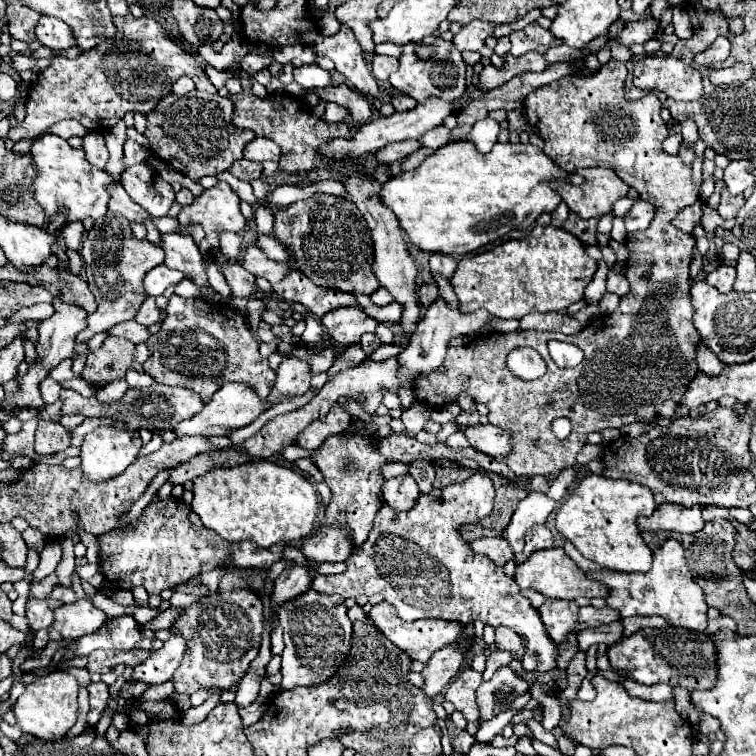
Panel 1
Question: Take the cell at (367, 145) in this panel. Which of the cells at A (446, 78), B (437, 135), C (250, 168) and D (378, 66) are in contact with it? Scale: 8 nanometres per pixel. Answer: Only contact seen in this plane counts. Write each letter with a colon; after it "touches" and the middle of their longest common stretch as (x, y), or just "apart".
A: touches (441, 98)
B: touches (428, 130)
C: apart
D: apart

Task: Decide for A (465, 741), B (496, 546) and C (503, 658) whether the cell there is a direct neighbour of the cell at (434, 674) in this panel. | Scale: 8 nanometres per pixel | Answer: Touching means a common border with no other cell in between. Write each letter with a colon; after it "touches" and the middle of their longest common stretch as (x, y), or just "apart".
A: apart
B: apart
C: apart

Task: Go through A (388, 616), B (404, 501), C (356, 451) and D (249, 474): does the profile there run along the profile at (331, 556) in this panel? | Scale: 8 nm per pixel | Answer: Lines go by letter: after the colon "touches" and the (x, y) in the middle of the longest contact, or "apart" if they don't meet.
A: apart
B: apart
C: touches (347, 536)
D: touches (308, 536)

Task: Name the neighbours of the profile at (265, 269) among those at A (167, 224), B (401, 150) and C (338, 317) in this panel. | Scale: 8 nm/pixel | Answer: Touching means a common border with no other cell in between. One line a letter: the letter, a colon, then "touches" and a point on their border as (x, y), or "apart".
A: apart
B: apart
C: apart

